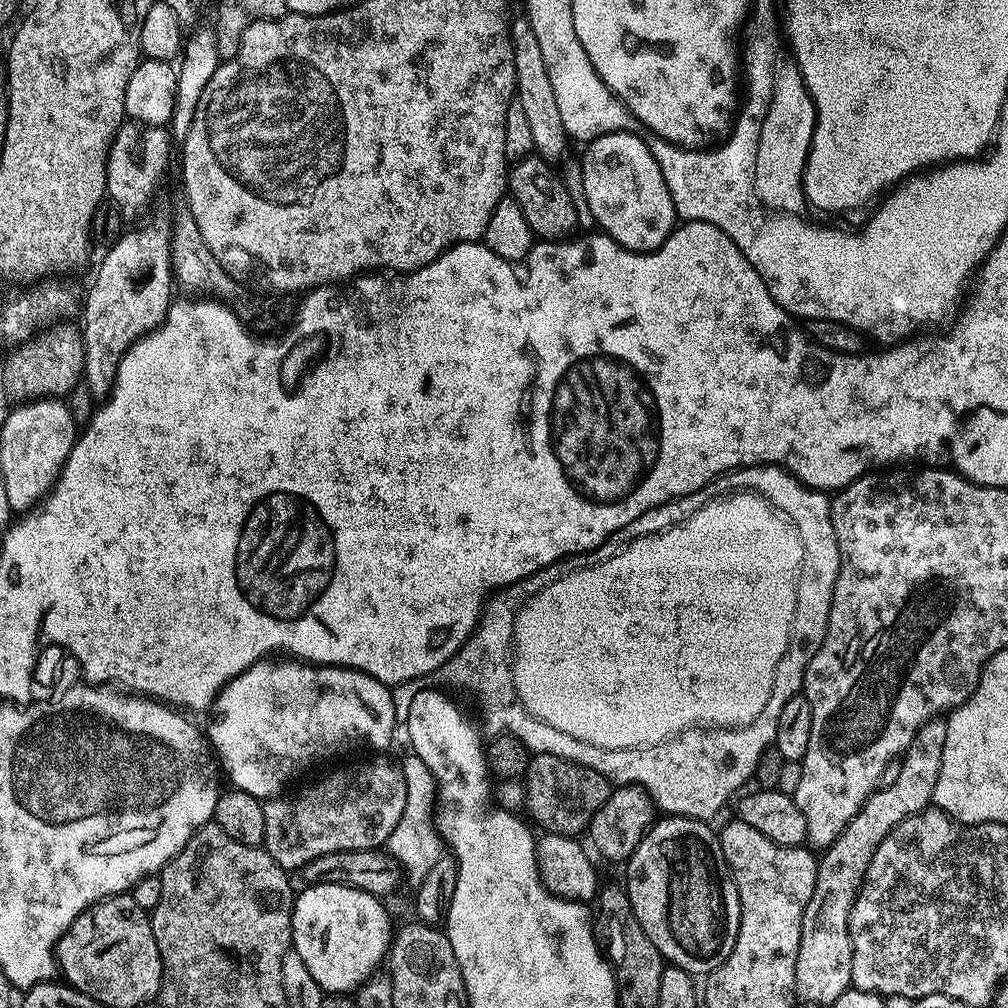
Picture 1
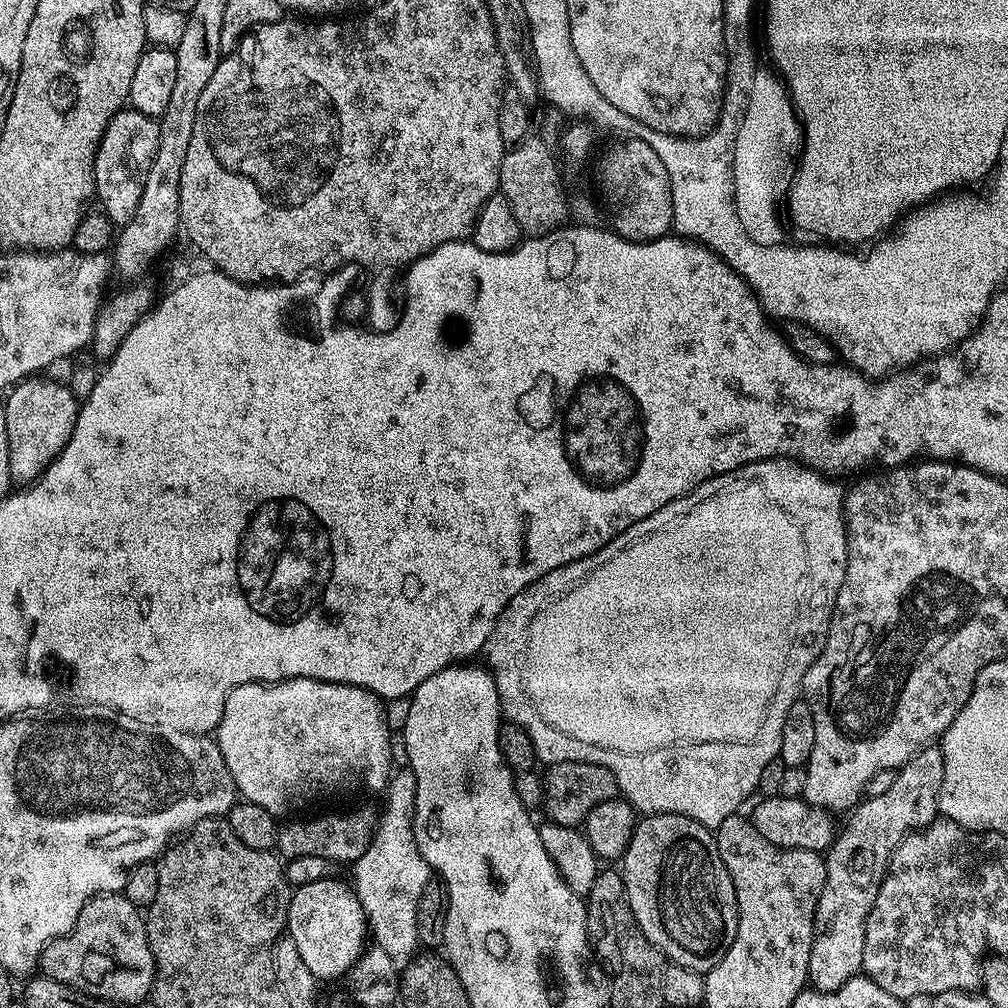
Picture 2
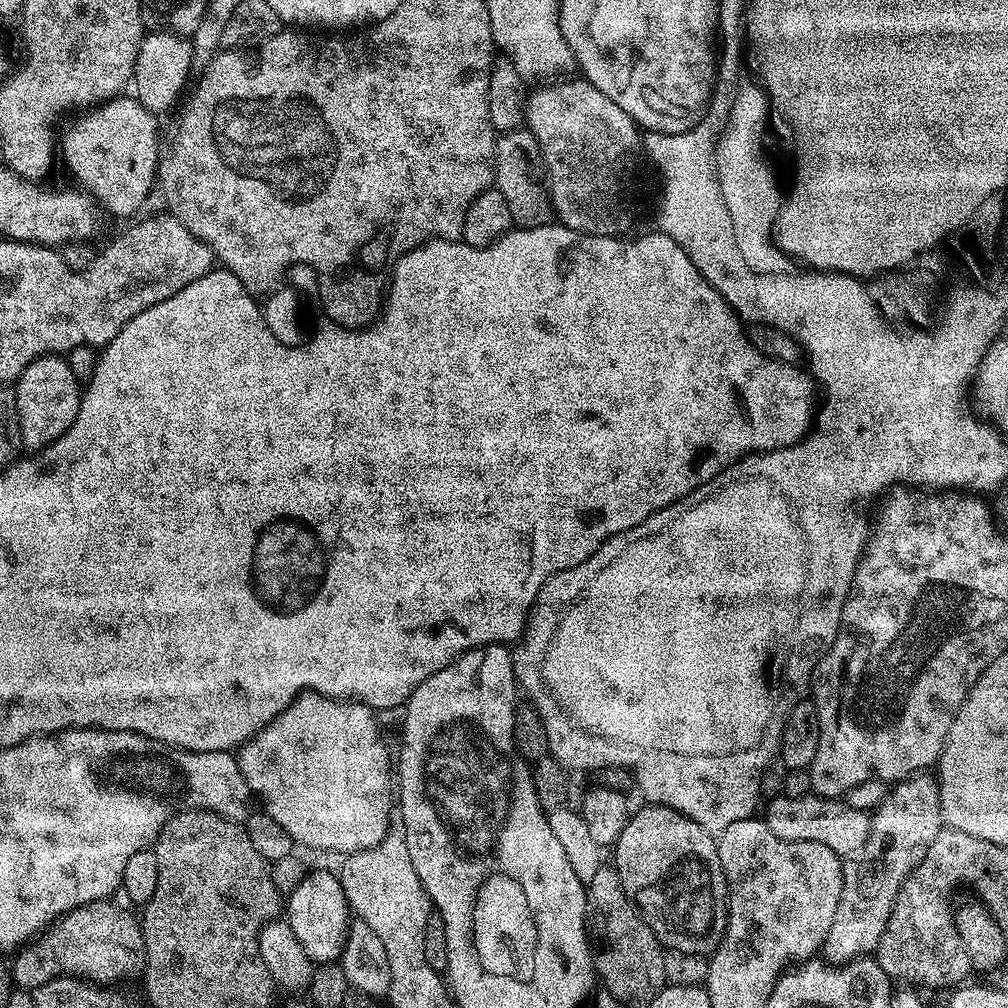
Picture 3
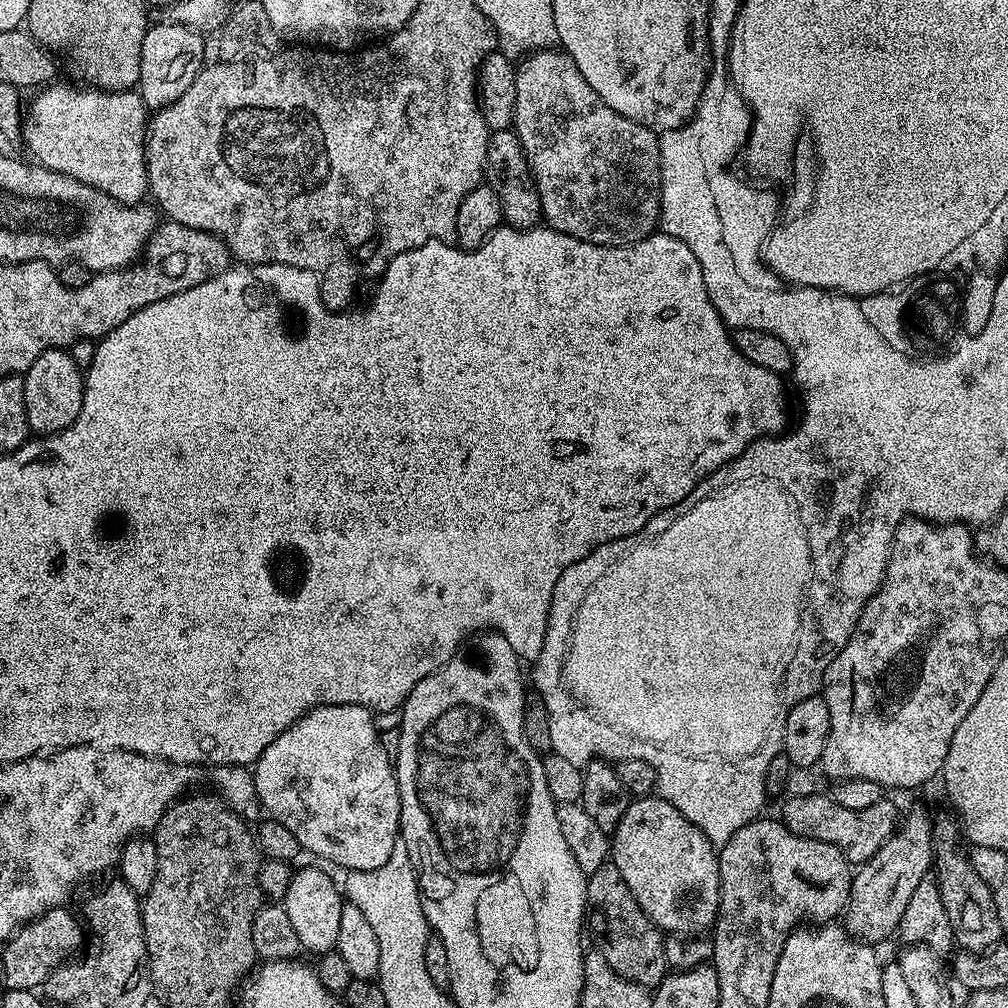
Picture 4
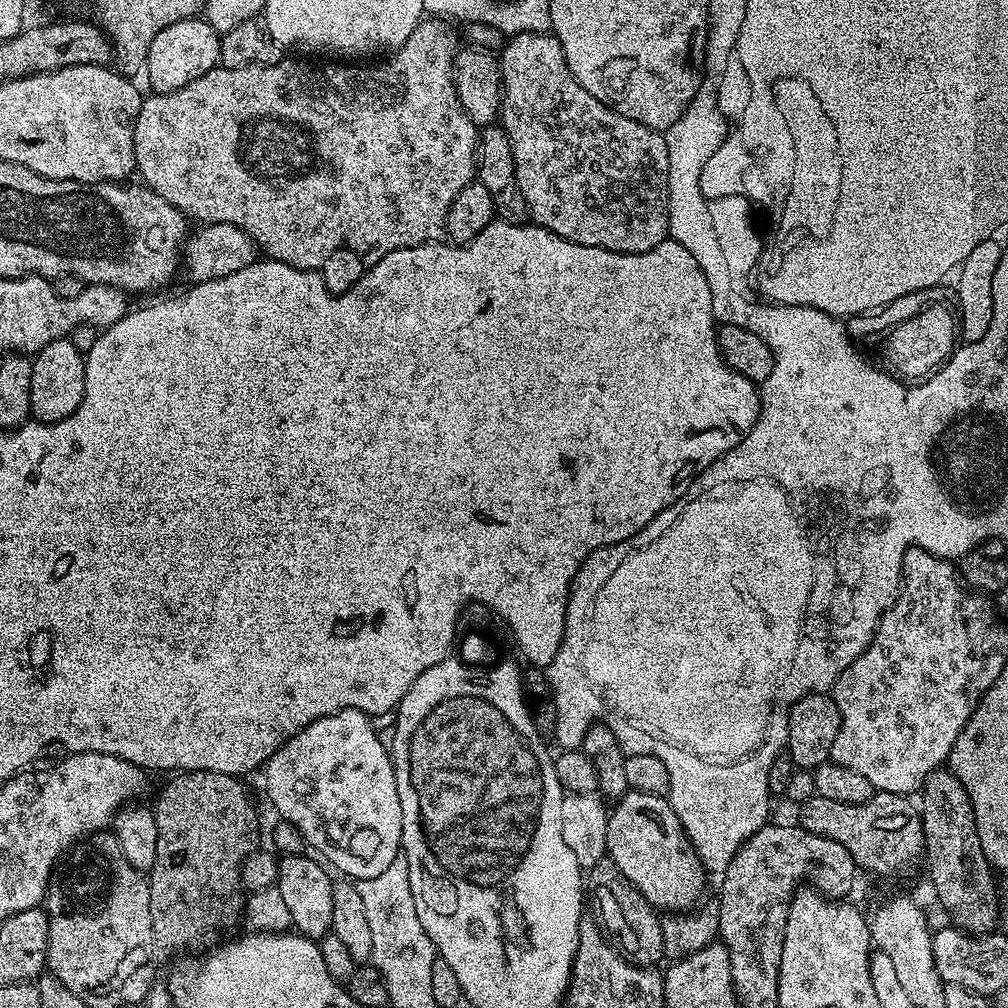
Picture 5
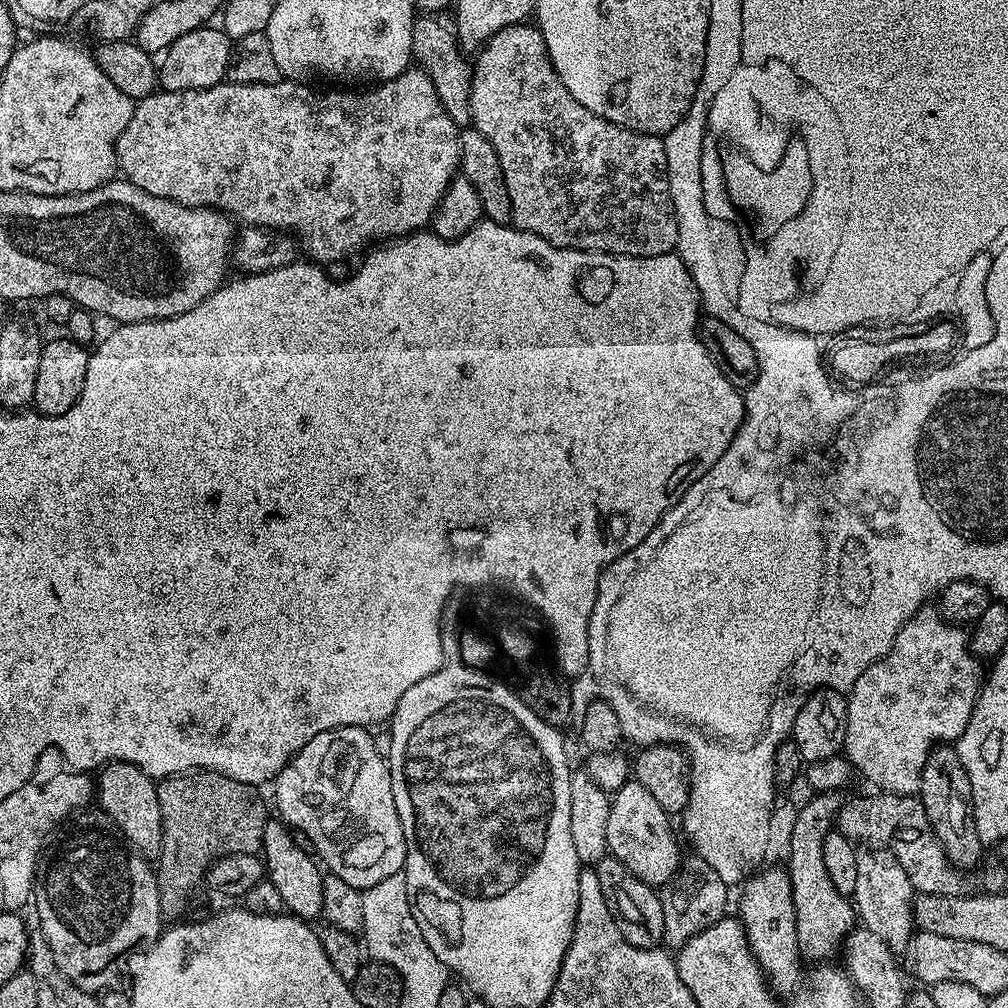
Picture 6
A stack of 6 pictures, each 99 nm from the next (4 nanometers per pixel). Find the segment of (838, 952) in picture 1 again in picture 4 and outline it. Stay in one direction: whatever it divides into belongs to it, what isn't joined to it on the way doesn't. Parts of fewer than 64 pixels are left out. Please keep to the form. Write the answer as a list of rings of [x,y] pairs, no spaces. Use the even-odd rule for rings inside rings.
[[[916,808],[908,816],[908,821],[901,823],[884,845],[864,864],[855,869],[852,878],[852,889],[849,892],[847,907],[842,913],[842,924],[849,936],[873,946],[879,945],[879,940],[895,933],[905,919],[904,911],[914,898],[914,890],[929,875],[934,864],[934,845],[932,843],[933,817],[927,816],[922,809]]]

